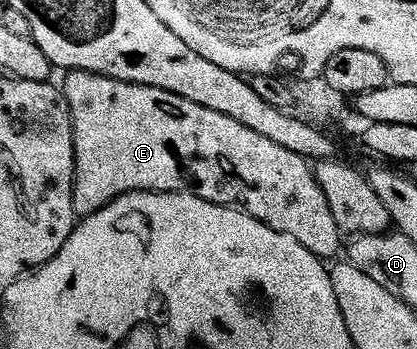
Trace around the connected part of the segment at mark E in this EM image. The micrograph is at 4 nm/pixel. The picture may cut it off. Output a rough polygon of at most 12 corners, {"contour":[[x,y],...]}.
{"contour":[[70,70],[74,215],[188,188],[322,260],[301,155],[163,88]]}

